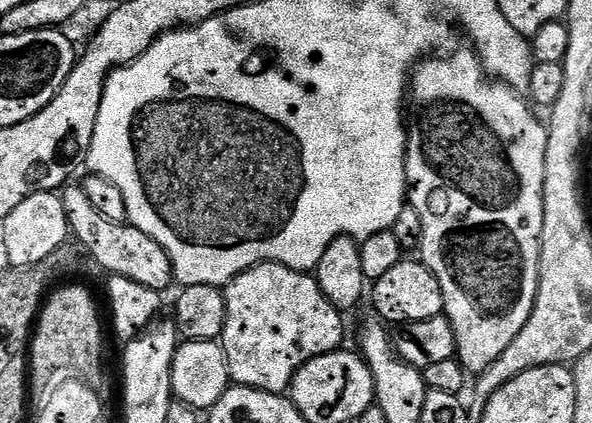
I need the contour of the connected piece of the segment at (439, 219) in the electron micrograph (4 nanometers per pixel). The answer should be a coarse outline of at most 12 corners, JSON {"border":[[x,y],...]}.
{"border":[[476,50],[407,88],[420,262],[486,371],[541,280],[546,124]]}

